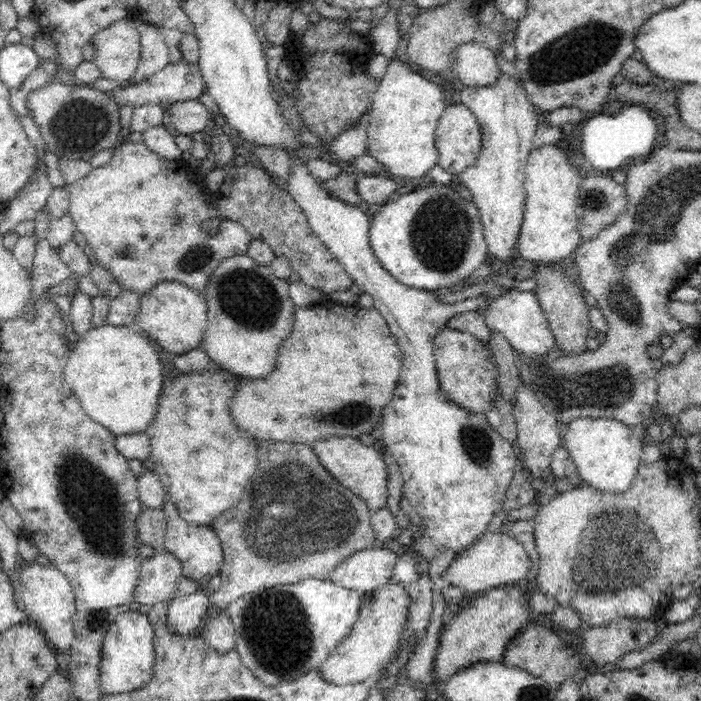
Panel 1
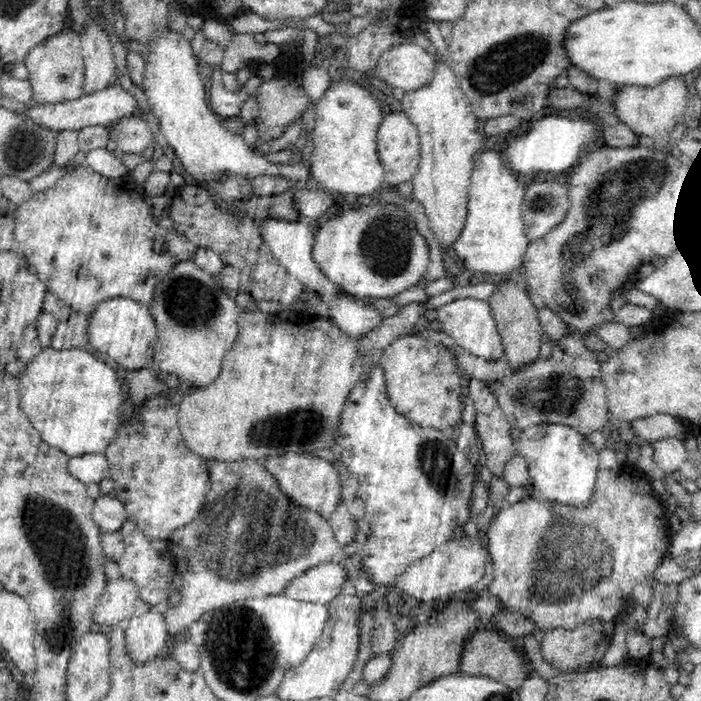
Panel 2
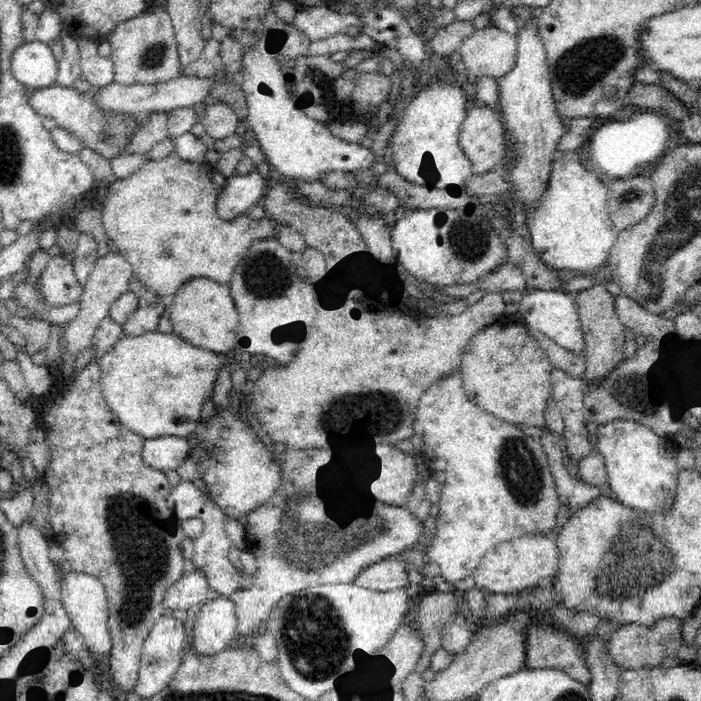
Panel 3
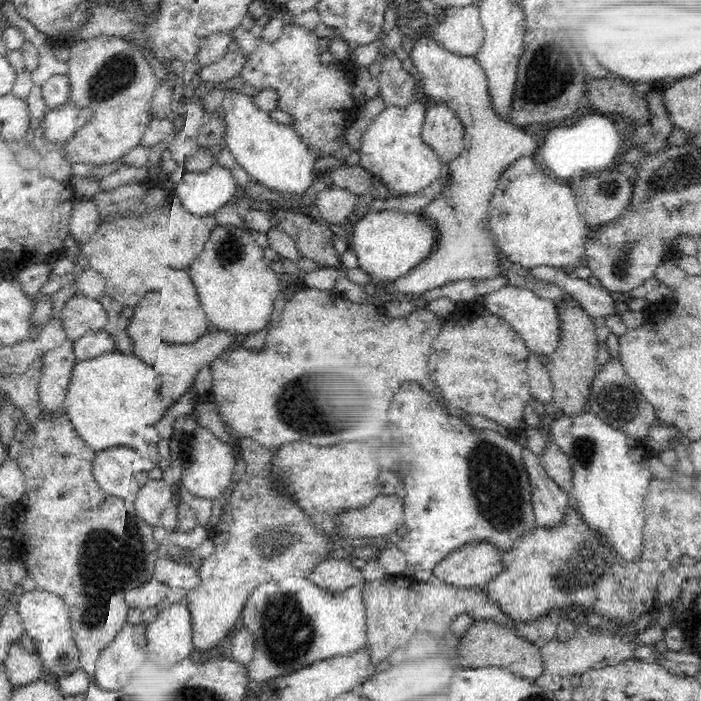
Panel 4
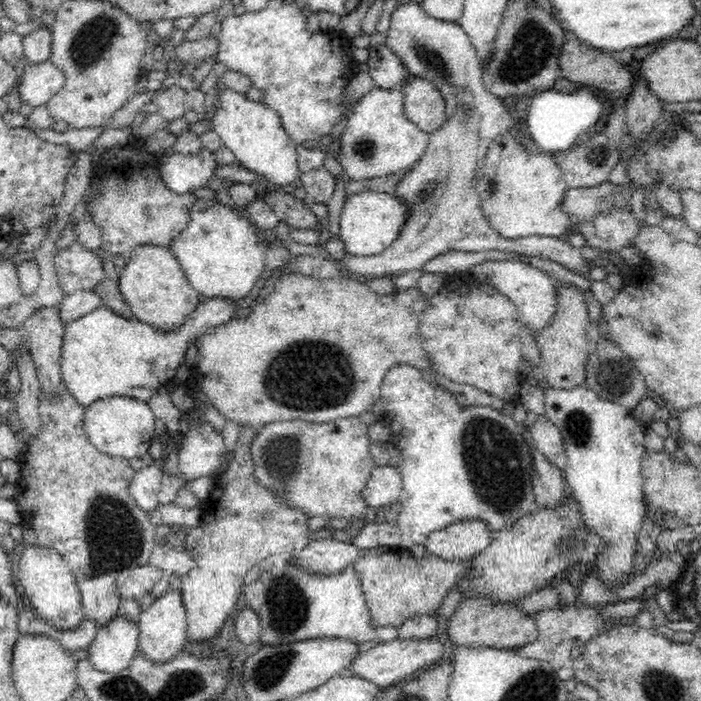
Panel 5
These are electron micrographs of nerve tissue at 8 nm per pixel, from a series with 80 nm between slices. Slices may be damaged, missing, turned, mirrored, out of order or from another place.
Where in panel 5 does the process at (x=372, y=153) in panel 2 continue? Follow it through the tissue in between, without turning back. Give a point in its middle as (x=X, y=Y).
(x=378, y=141)

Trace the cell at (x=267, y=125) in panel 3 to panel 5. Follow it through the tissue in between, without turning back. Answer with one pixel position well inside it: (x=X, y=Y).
(x=253, y=133)

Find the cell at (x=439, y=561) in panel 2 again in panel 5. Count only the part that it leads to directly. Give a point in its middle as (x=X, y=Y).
(x=464, y=540)

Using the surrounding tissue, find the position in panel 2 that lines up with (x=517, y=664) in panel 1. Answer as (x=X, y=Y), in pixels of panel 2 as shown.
(x=480, y=668)

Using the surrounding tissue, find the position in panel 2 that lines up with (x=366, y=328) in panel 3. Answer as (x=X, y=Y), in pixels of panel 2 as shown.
(x=284, y=342)

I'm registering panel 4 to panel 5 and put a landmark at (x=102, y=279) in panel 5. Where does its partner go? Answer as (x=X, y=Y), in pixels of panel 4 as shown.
(x=109, y=325)

